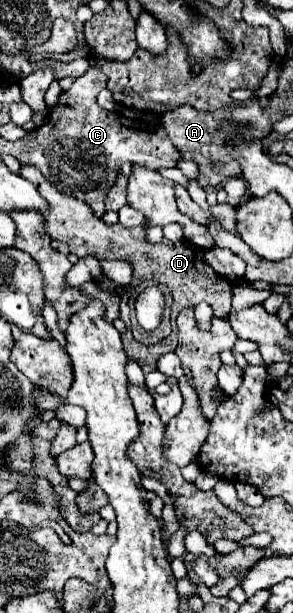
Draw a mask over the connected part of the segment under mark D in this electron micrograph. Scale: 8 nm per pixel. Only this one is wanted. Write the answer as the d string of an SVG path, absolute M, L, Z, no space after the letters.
M22 166L18 172L22 178L30 180L38 192L42 194L42 198L46 198L48 202L48 212L42 214L44 220L44 230L52 240L64 242L70 246L70 252L76 254L78 258L84 258L86 254L96 254L98 258L104 260L126 260L134 266L134 282L130 286L124 288L121 300L120 319L126 325L124 336L124 346L128 356L132 356L144 374L156 370L156 362L162 354L170 352L176 348L176 340L172 340L172 334L162 342L162 344L154 344L154 346L144 346L138 344L132 334L130 334L130 308L128 306L132 293L135 288L144 282L144 280L158 280L160 284L166 284L172 292L172 316L178 316L178 312L186 306L196 306L200 302L206 302L212 306L214 310L214 318L224 318L230 312L230 304L232 304L232 286L228 280L224 280L222 276L218 276L204 260L204 248L198 248L190 242L170 242L170 240L162 240L160 244L148 244L144 240L144 230L142 228L124 228L122 224L112 224L108 226L104 220L96 218L92 208L86 206L86 202L80 202L72 196L66 196L62 192L58 192L36 166Z

